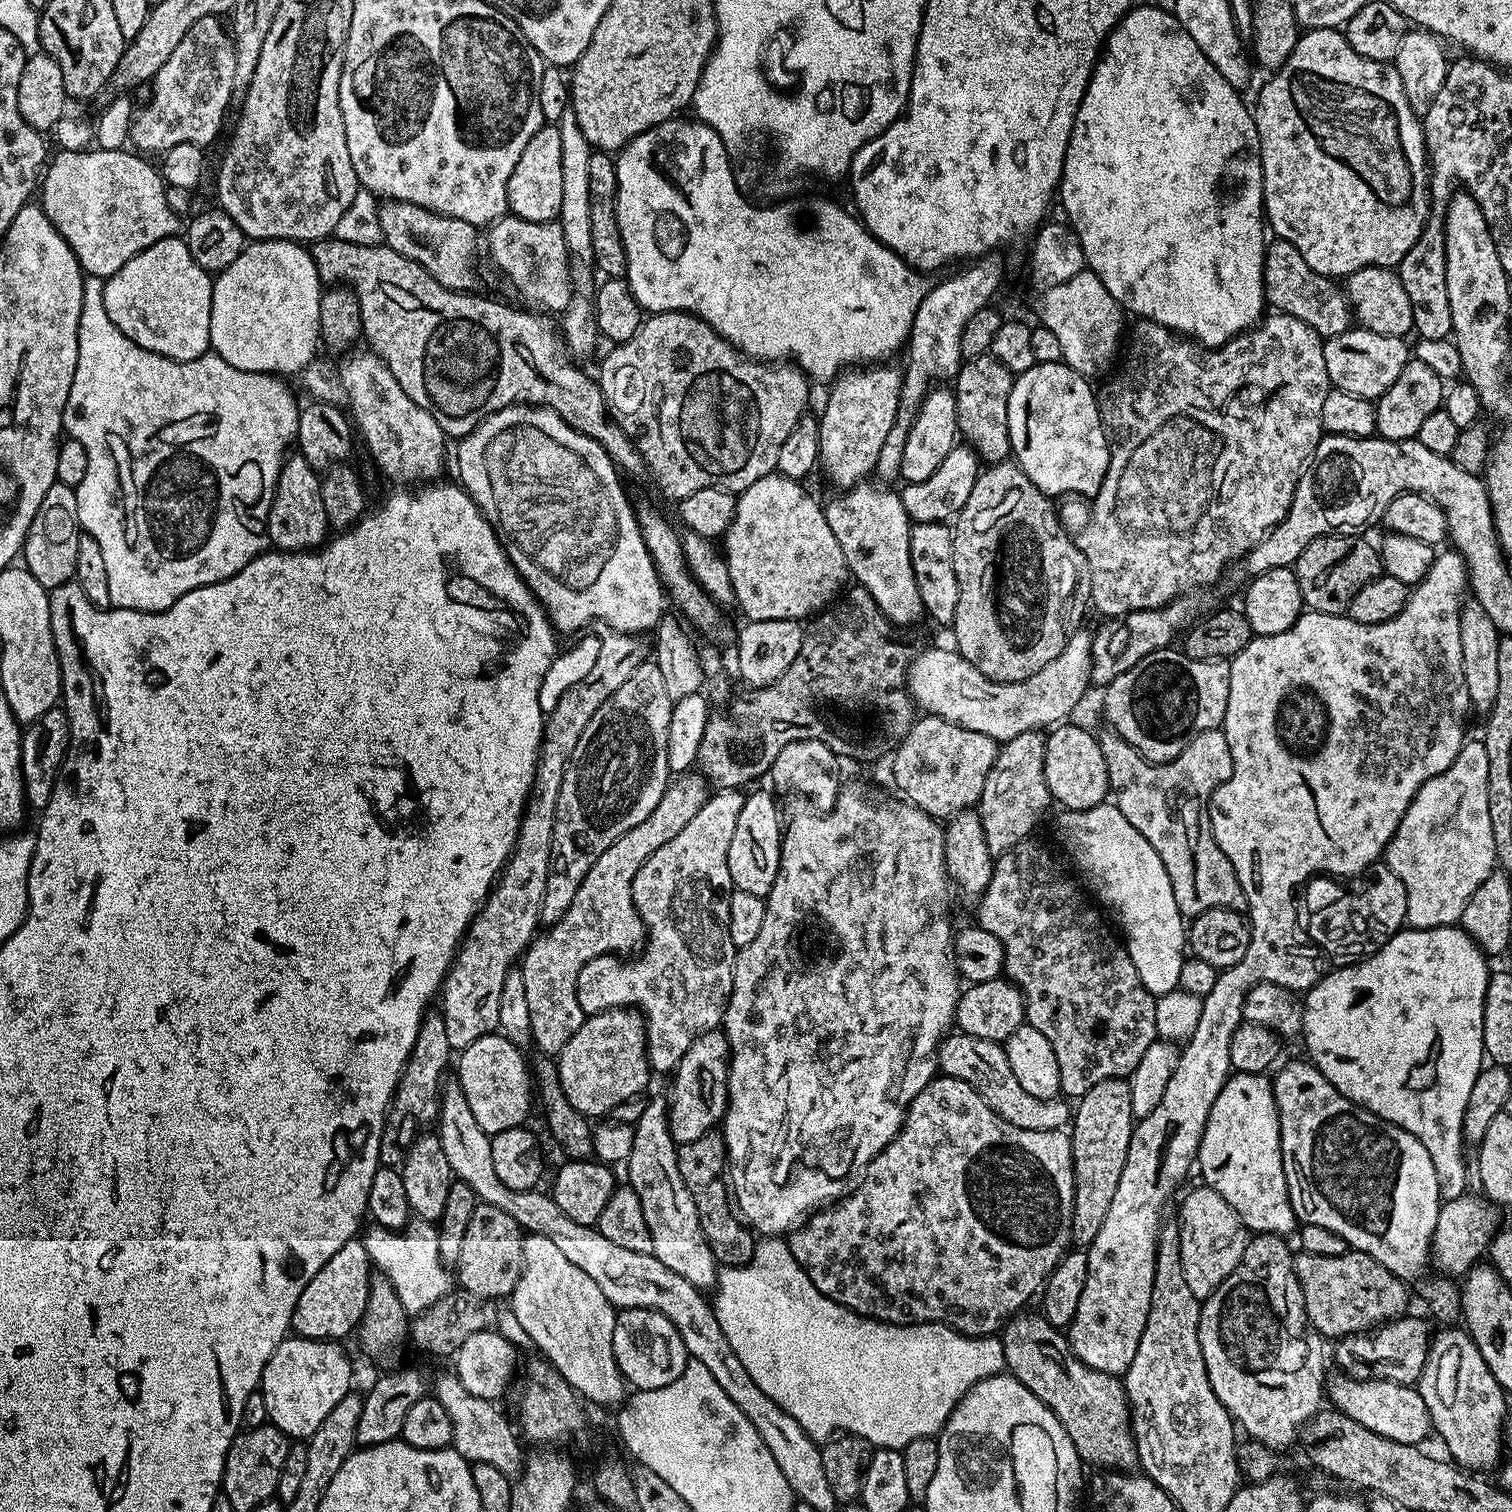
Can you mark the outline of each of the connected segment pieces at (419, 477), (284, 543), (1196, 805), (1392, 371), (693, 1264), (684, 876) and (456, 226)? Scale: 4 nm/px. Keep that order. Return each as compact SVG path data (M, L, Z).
M371 350L360 351L353 351L347 357L349 360L341 368L332 360L313 358L305 366L304 371L299 373L298 380L300 380L301 386L312 395L309 397L313 401L324 400L327 404L346 405L359 435L360 432L364 435L364 442L368 446L369 454L376 459L377 466L390 479L400 483L397 485L416 486L421 482L435 481L439 477L436 475L444 468L446 437L442 426L438 426L438 422L434 422L431 414L422 410L422 406L418 406L418 402L414 402L414 398L410 398L410 394L406 394L406 390L402 390L402 386L398 386L398 378L394 378L394 374L390 374L386 362L382 362L380 356Z
M292 455L280 465L280 481L268 515L268 539L273 549L282 552L315 550L330 536L326 506L322 503L321 473L312 468L304 456Z
M1223 727L1211 728L1198 734L1167 764L1151 764L1111 730L1099 733L1102 758L1106 758L1108 786L1118 810L1158 850L1166 874L1170 874L1170 886L1174 886L1174 902L1186 918L1201 916L1211 908L1229 908L1244 912L1248 899L1230 866L1230 858L1222 854L1212 833L1208 806L1212 791L1226 782L1232 773L1230 742L1226 742Z
M1353 326L1347 332L1329 336L1324 340L1326 374L1332 388L1346 390L1346 394L1358 394L1358 398L1377 401L1390 386L1394 386L1398 374L1407 366L1410 359L1405 341L1399 336L1374 334L1370 330Z
M648 1100L644 1105L642 1118L637 1120L633 1134L633 1148L626 1161L627 1183L638 1194L642 1202L642 1214L652 1239L651 1255L674 1272L686 1278L694 1287L704 1290L718 1280L718 1261L712 1246L704 1236L700 1215L694 1198L682 1182L676 1154L678 1145L668 1129L669 1105L660 1100Z
M720 790L711 795L694 822L690 822L678 838L670 838L662 850L654 850L642 870L638 870L632 893L646 929L646 947L639 953L640 960L621 958L616 954L594 956L578 976L576 993L584 1013L609 1012L612 1008L639 1010L646 1021L647 1031L653 1037L668 1036L668 1040L653 1039L649 1043L648 1059L653 1073L675 1073L680 1059L686 1050L690 1050L692 1043L703 1032L719 1029L724 1019L724 1006L732 993L732 971L738 951L734 942L730 942L730 898L734 889L728 855L744 798L745 793L740 790Z
M384 200L379 205L380 213L380 233L382 240L387 247L393 248L398 254L402 254L406 258L410 258L414 262L418 262L418 266L422 266L432 275L434 282L438 282L442 286L446 286L455 292L463 292L472 290L476 284L476 263L480 260L480 252L482 256L482 236L478 233L477 225L470 222L462 222L462 218L450 218L438 214L434 210L426 210L422 206L414 206L408 202L401 200Z

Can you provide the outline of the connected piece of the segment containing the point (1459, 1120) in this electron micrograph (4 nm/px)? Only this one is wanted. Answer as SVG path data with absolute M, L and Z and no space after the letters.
M1459 926L1447 928L1414 928L1405 927L1395 932L1380 949L1372 956L1357 959L1355 962L1345 963L1343 966L1329 971L1320 977L1314 987L1309 988L1303 997L1304 1002L1304 1030L1302 1041L1308 1047L1307 1059L1316 1065L1318 1071L1350 1102L1360 1108L1365 1108L1370 1114L1414 1134L1422 1146L1430 1154L1430 1158L1437 1173L1452 1172L1464 1164L1464 1115L1466 1102L1470 1102L1470 1090L1474 1090L1474 1082L1478 1078L1480 1069L1485 1067L1486 1055L1483 1044L1483 1006L1486 1002L1488 979L1490 975L1489 961L1480 947L1464 933Z

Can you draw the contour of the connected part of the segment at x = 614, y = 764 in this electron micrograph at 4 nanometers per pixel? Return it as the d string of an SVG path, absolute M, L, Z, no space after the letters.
M645 662L642 666L638 666L638 670L634 670L634 674L626 682L622 682L622 686L618 686L618 690L614 690L614 694L610 699L602 702L602 706L598 706L598 710L594 714L594 718L590 718L586 730L582 730L582 738L578 738L578 746L574 746L572 763L568 765L566 778L562 778L562 790L558 794L556 821L554 822L554 830L552 831L552 869L548 875L546 898L543 902L543 908L540 911L540 919L545 925L551 926L557 924L566 914L566 910L570 910L570 902L574 902L574 894L578 894L578 886L582 882L582 878L586 878L590 866L594 866L594 862L598 862L600 855L615 840L622 838L622 834L626 834L626 830L634 830L634 826L638 826L638 822L646 822L646 818L650 818L654 806L658 806L658 802L662 802L662 794L668 789L670 783L668 739L670 738L670 714L672 713L673 703L674 701L670 698L670 694L666 694L666 685L662 679L662 670L658 670L655 662Z

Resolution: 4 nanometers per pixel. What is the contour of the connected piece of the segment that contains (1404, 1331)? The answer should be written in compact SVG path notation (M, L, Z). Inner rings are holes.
M1405 1314L1389 1320L1371 1334L1353 1334L1337 1339L1335 1344L1339 1371L1353 1380L1393 1380L1399 1384L1415 1385L1428 1357L1430 1335L1427 1322L1412 1315Z

